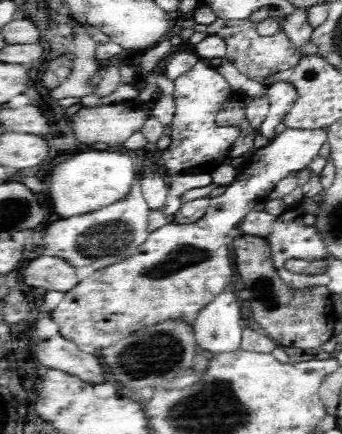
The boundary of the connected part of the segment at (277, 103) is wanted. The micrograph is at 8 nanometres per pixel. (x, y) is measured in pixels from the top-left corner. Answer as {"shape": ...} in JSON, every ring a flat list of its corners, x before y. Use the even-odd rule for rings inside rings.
{"shape":[[276,82,276,84,268,86,266,96,270,100,270,108,268,108,266,118,258,126,258,130,260,130,262,136,274,138,274,134,278,132,280,122,284,118,288,118,290,110,294,110,294,104,298,100,298,92,290,82]]}

